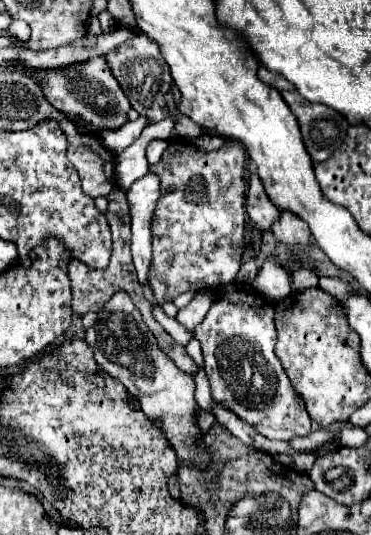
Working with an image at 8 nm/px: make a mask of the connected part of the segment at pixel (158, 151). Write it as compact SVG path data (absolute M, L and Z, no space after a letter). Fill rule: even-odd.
M159 140L159 142L151 142L149 150L147 150L147 160L149 164L157 164L161 160L163 150L167 148L167 140Z

